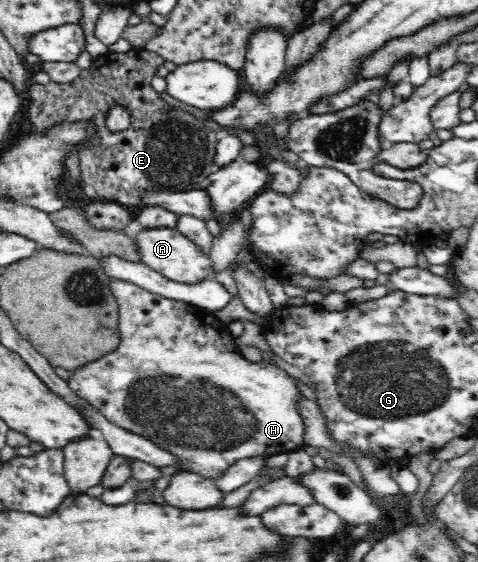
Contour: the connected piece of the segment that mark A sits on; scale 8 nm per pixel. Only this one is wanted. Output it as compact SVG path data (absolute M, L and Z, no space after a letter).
M142 228L134 236L134 245L141 263L172 282L194 284L214 277L209 255L198 250L196 244L186 239L176 228Z

